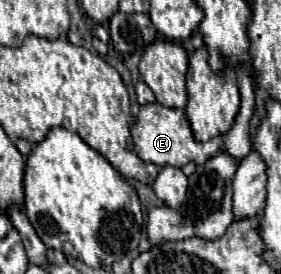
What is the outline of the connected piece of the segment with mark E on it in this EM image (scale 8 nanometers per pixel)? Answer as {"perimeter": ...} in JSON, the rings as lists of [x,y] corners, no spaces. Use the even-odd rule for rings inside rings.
{"perimeter":[[[159,102],[141,106],[139,114],[135,116],[135,122],[131,124],[131,136],[135,142],[135,154],[147,162],[147,164],[157,164],[157,166],[185,166],[187,162],[195,162],[195,164],[203,164],[207,162],[213,154],[219,152],[221,146],[221,136],[213,138],[205,144],[199,144],[193,140],[189,122],[185,118],[183,110],[175,110],[175,108],[167,108],[161,106]]]}

